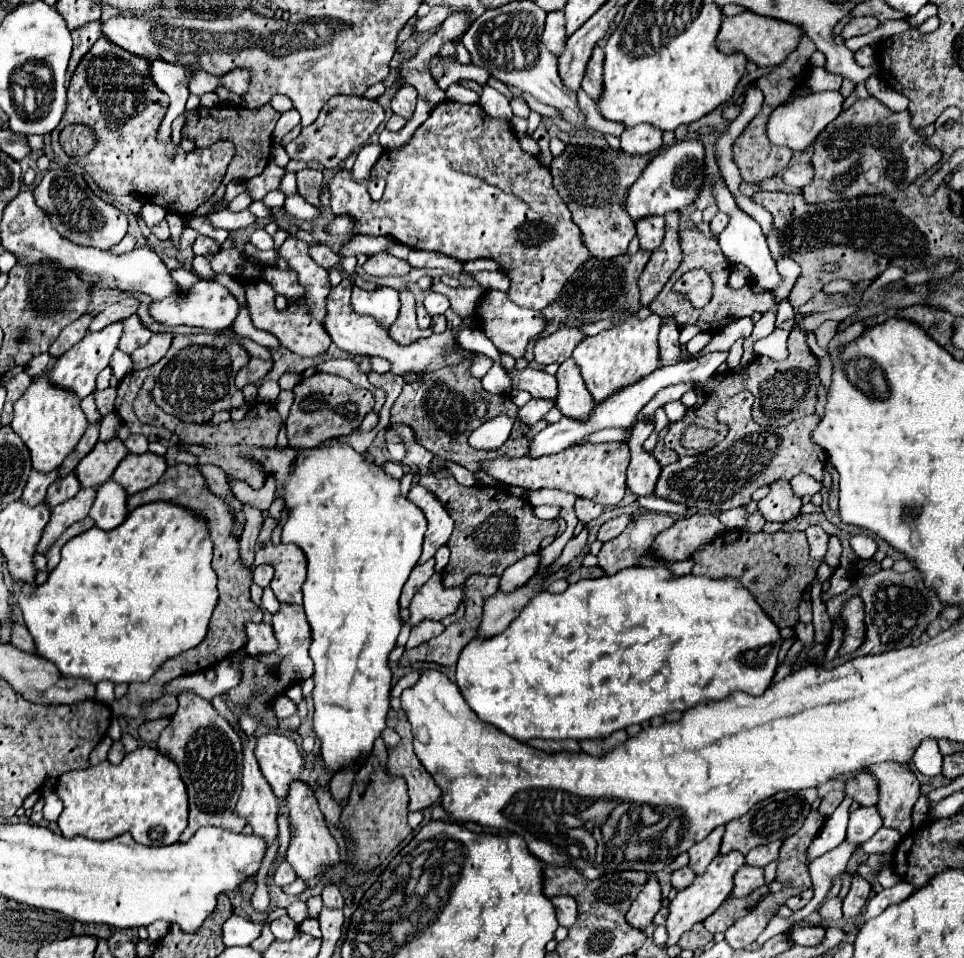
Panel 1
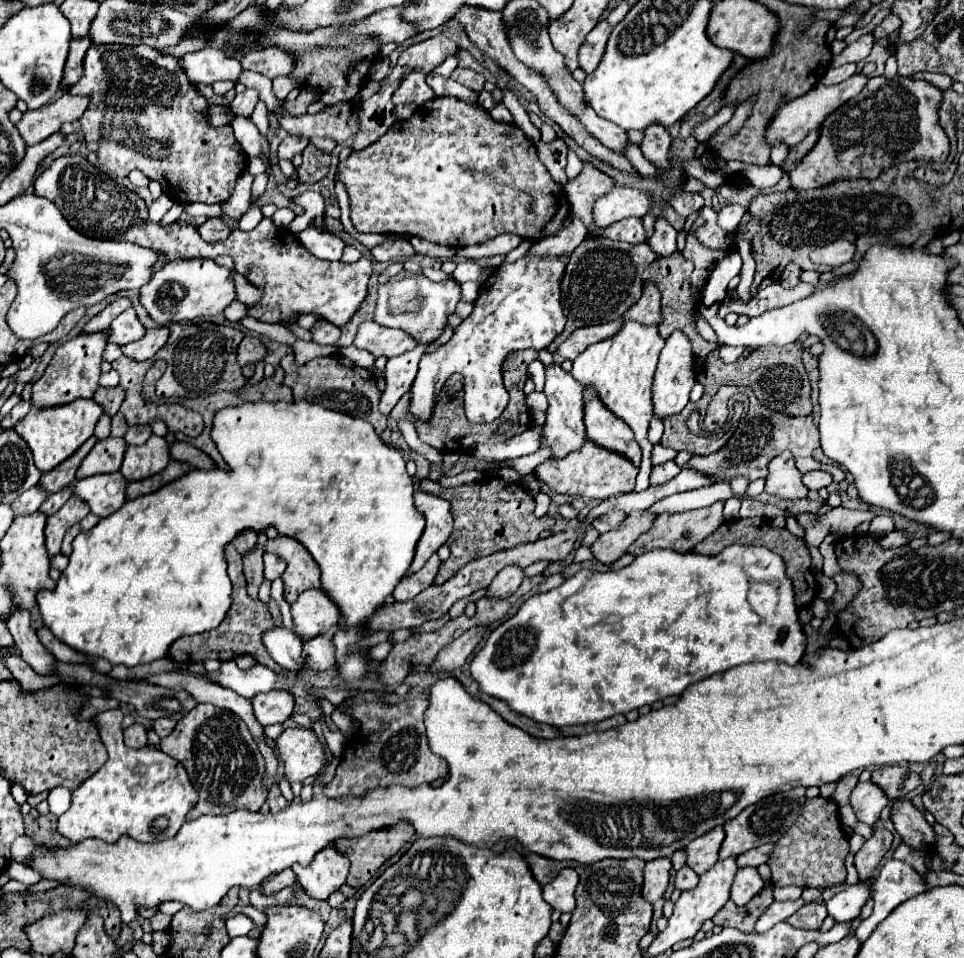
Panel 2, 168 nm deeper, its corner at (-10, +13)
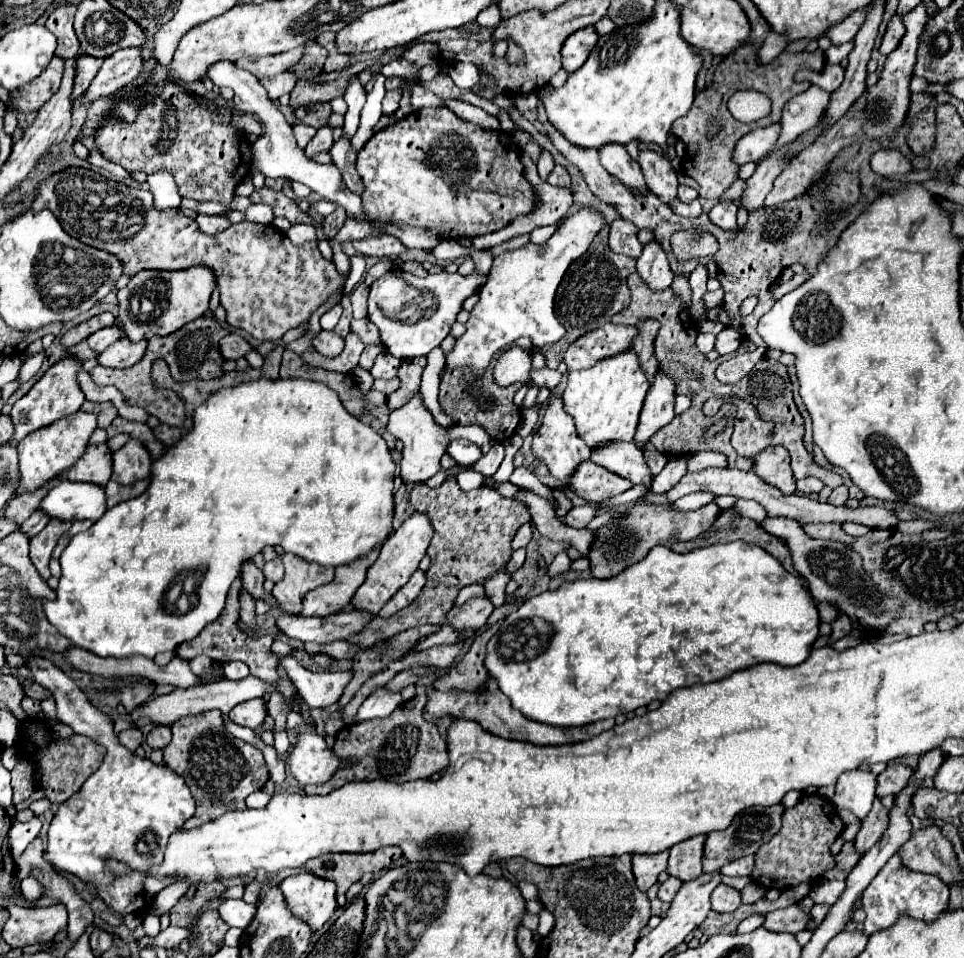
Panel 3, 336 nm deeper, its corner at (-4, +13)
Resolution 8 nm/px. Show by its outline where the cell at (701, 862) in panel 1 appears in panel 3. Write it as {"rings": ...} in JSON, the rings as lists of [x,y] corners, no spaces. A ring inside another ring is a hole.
{"rings":[[[704,835],[690,837],[670,849],[670,861],[666,873],[680,879],[692,881],[702,875],[702,843]]]}

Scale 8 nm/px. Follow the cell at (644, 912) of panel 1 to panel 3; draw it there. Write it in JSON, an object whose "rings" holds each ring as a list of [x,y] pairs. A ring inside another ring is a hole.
{"rings":[[[668,851],[658,855],[632,855],[632,873],[636,877],[636,885],[640,891],[648,891],[658,875],[666,869]]]}

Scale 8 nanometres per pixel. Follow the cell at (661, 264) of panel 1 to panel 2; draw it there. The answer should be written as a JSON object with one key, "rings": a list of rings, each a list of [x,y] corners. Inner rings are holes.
{"rings":[[[654,281],[644,283],[640,301],[626,311],[624,319],[636,319],[638,323],[660,323],[660,291]]]}

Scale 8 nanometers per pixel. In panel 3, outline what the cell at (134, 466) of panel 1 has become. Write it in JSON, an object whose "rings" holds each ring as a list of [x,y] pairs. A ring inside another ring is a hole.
{"rings":[[[130,439],[124,447],[112,453],[112,479],[122,485],[130,485],[138,479],[150,475],[152,457],[144,445],[136,439]]]}

